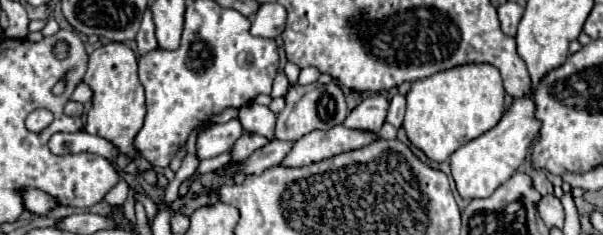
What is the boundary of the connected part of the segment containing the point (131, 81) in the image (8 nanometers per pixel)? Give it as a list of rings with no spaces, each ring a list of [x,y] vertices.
[[[109,42],[97,48],[89,56],[89,66],[83,82],[93,90],[93,106],[89,110],[85,132],[107,138],[119,148],[119,152],[133,156],[133,138],[141,130],[145,118],[145,94],[137,78],[137,58],[133,50],[121,42]]]

